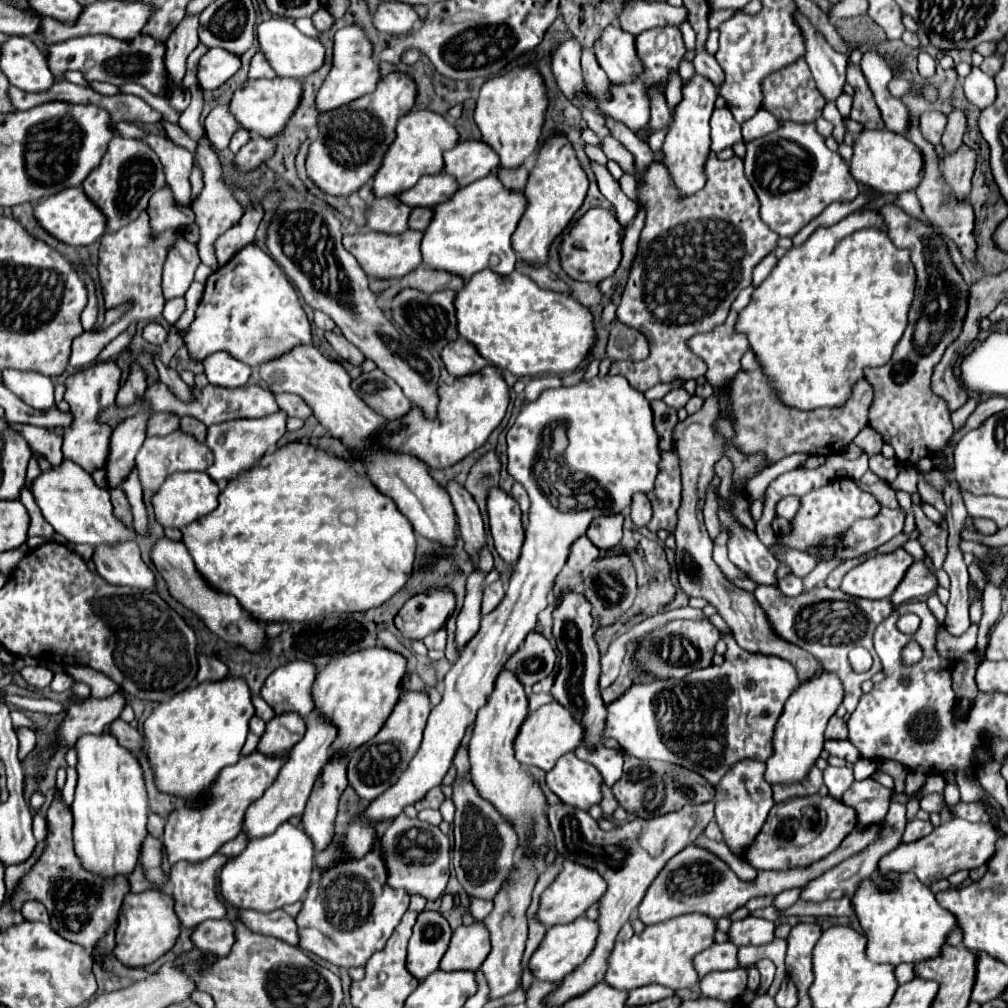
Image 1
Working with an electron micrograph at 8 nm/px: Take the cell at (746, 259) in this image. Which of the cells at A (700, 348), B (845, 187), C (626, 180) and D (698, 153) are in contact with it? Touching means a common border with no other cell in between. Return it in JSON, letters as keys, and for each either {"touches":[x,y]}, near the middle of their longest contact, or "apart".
{"A":{"touches":[704,333]},"B":{"touches":[758,200]},"C":{"touches":[637,190]},"D":{"touches":[676,182]}}

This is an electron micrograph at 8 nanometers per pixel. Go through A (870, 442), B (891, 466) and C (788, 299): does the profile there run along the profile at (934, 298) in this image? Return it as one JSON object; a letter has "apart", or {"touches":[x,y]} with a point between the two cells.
{"A":{"touches":[876,431]},"B":{"touches":[898,460]},"C":{"touches":[913,293]}}

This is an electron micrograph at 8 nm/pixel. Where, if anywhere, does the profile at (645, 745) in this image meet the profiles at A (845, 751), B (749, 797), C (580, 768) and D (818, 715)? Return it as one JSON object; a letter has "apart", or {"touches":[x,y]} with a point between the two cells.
{"A":"apart","B":{"touches":[739,761]},"C":"apart","D":{"touches":[777,721]}}

